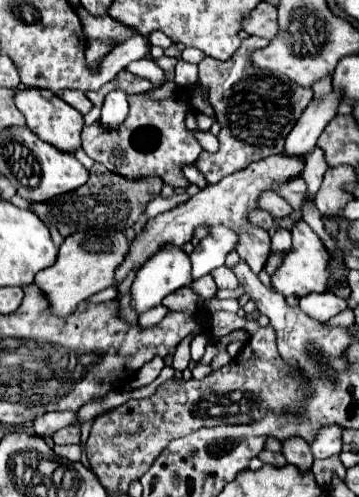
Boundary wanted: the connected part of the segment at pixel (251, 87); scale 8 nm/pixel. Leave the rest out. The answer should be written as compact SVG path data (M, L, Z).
M249 37L243 41L239 53L229 61L217 63L215 59L205 57L199 63L199 81L209 85L211 91L219 91L219 87L223 87L223 93L217 93L221 149L215 155L203 151L197 159L197 169L205 175L209 183L219 183L219 179L245 169L253 161L281 153L285 137L291 133L303 109L313 99L311 89L299 87L295 81L287 77L277 77L271 71L259 69L251 63L251 51L263 49L267 47L267 43L267 39Z

